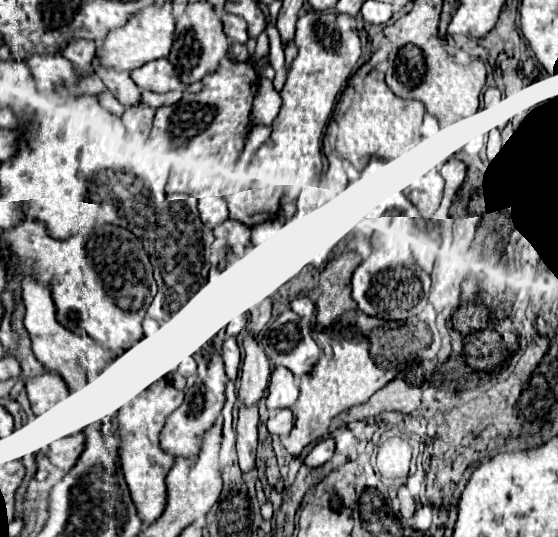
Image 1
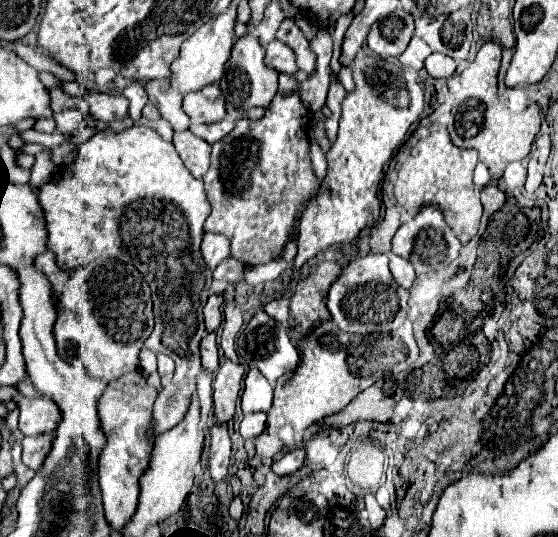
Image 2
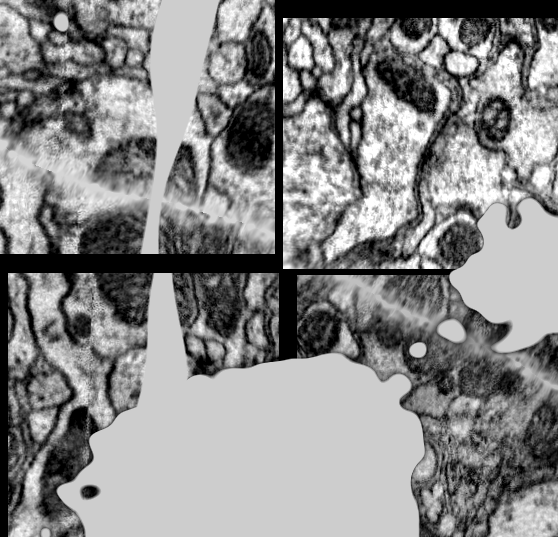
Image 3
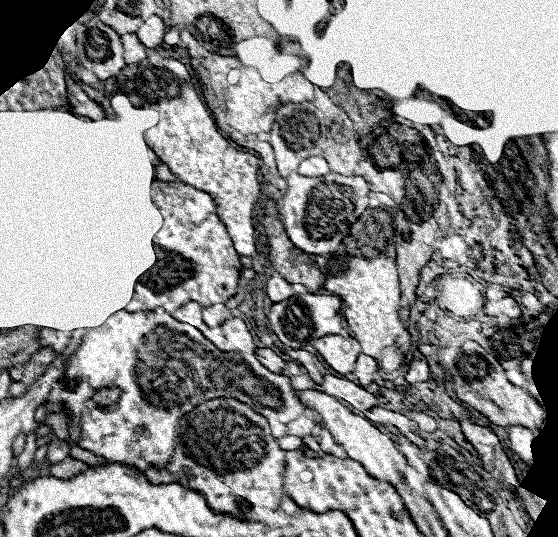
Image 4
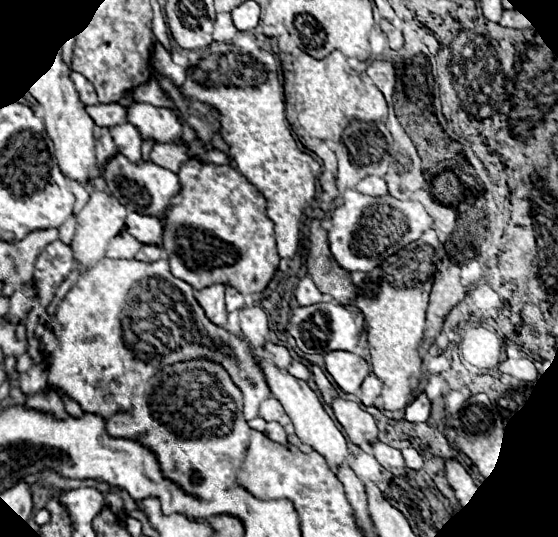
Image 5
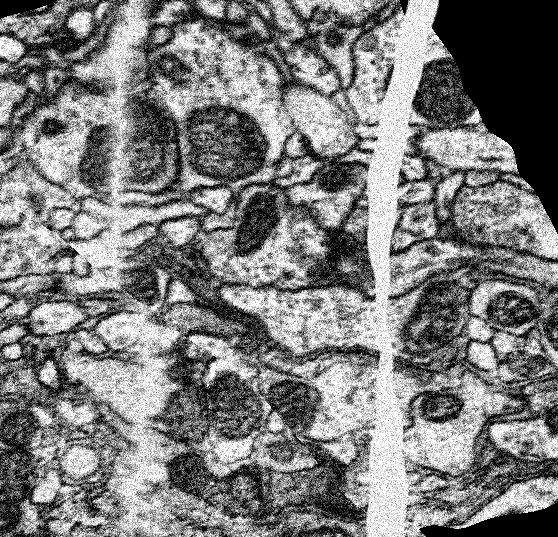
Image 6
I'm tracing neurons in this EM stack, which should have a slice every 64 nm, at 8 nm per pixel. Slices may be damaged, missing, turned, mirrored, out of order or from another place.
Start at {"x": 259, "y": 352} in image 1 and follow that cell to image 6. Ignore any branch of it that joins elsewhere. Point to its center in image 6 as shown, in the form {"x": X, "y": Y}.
{"x": 52, "y": 318}

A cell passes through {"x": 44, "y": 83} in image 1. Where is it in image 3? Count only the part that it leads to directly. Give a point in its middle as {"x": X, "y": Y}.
{"x": 85, "y": 52}

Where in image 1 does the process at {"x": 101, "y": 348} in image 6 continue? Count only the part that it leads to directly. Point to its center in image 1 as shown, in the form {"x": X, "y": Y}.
{"x": 280, "y": 422}

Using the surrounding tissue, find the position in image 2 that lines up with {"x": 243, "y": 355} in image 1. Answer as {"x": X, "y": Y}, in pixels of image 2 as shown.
{"x": 219, "y": 358}

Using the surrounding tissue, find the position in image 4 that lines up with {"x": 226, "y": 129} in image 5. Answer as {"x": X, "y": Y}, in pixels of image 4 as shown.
{"x": 160, "y": 148}

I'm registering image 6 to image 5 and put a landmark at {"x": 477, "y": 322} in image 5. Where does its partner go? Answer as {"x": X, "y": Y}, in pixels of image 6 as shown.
{"x": 107, "y": 470}

